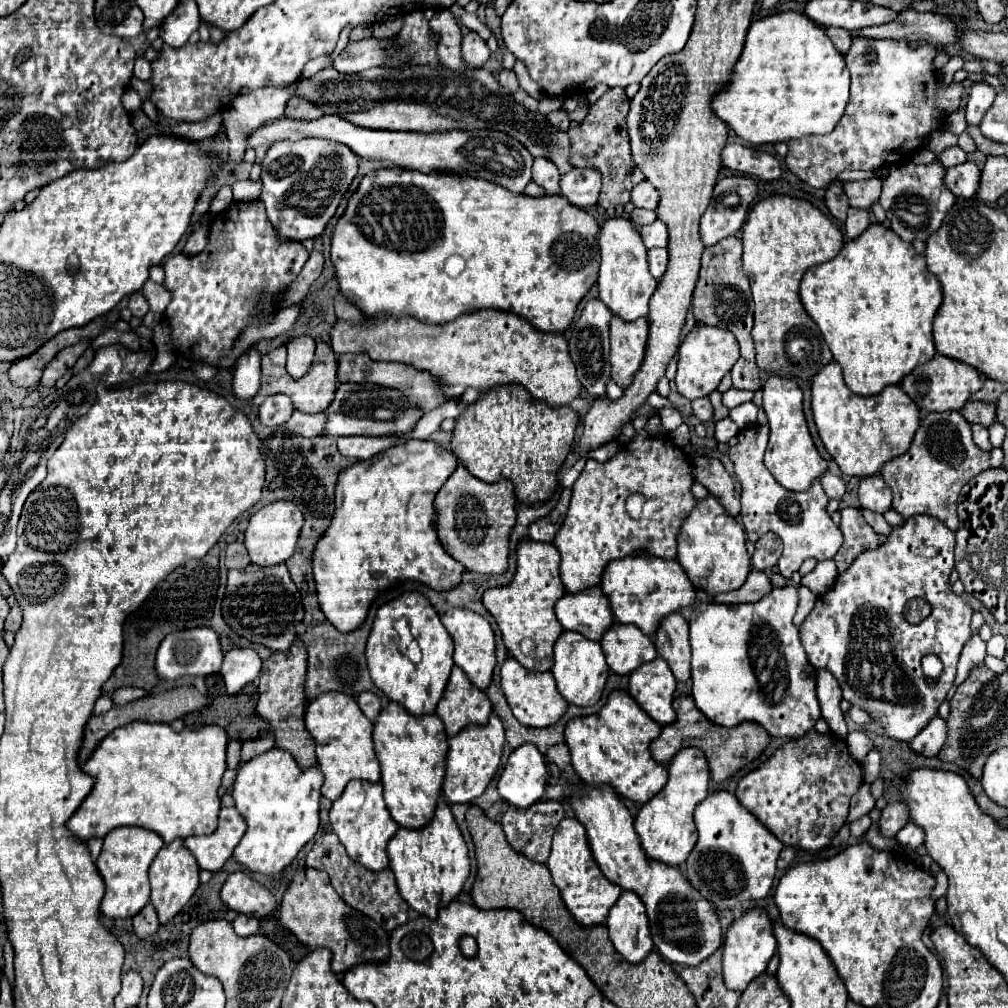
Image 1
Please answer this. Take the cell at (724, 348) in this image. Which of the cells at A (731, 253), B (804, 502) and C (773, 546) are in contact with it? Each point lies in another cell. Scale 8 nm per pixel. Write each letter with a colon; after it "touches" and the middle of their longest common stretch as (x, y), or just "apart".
A: touches (729, 332)
B: apart
C: apart

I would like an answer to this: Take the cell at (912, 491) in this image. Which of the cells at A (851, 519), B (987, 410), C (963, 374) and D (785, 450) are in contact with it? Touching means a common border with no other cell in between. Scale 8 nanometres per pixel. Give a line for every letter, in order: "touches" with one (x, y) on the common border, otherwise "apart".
A: apart
B: touches (965, 418)
C: touches (943, 411)
D: apart

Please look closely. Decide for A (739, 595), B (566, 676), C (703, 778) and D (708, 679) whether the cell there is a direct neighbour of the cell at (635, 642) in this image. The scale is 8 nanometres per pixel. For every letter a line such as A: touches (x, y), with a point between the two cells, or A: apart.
A: apart
B: touches (604, 657)
C: apart
D: apart

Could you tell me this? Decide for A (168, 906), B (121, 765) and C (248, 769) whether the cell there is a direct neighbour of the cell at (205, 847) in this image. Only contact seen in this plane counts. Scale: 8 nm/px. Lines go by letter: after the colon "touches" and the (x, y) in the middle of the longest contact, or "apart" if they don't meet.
A: touches (193, 854)
B: touches (210, 832)
C: touches (245, 829)

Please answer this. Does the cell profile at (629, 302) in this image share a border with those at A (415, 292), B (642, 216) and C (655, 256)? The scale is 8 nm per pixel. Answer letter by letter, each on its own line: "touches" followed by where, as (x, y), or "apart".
A: touches (598, 254)
B: touches (632, 222)
C: touches (649, 267)

